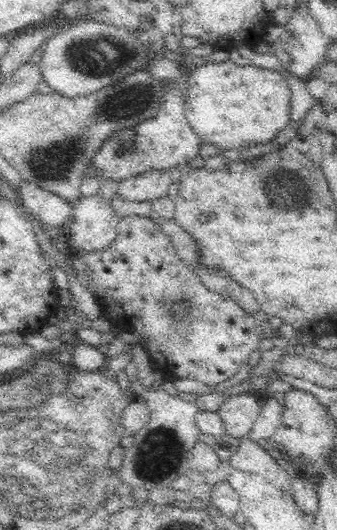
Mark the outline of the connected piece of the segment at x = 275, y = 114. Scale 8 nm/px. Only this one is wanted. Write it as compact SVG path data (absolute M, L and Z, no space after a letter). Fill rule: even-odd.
M209 62L186 70L188 90L184 95L185 115L200 142L220 149L238 149L244 144L268 144L290 123L290 89L281 72L226 62Z

